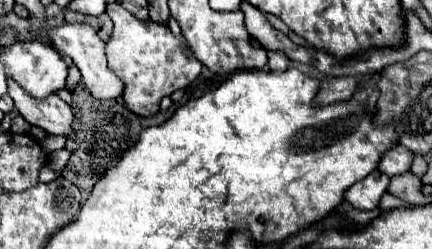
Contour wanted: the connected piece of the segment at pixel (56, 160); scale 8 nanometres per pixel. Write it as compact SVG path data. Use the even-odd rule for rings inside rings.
M66 148L56 150L56 152L52 152L52 154L48 156L48 166L50 166L50 168L56 168L56 170L62 170L62 168L66 166L68 158L70 158L70 150L66 150Z

